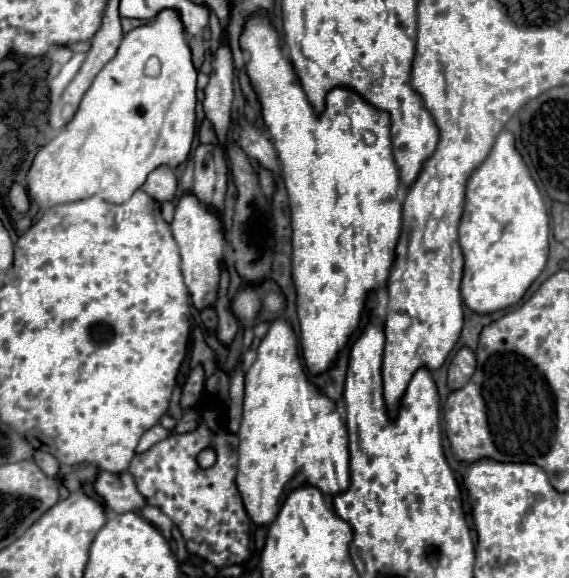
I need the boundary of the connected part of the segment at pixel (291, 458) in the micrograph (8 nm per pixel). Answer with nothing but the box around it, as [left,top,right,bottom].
[236,319,348,525]

